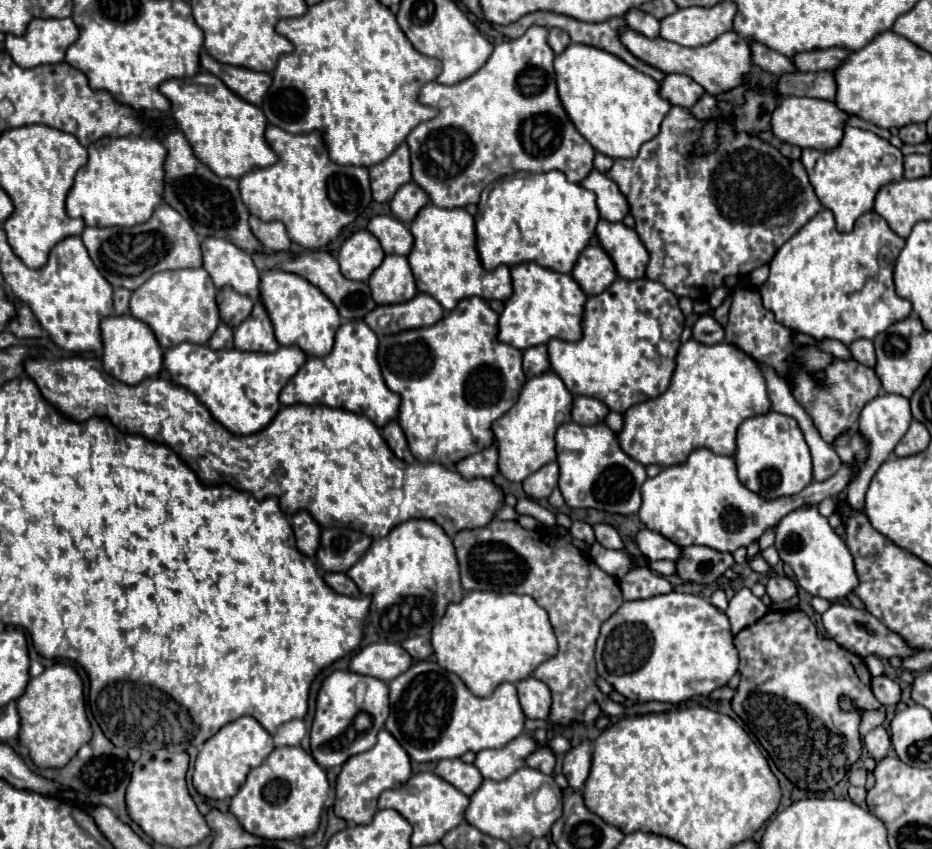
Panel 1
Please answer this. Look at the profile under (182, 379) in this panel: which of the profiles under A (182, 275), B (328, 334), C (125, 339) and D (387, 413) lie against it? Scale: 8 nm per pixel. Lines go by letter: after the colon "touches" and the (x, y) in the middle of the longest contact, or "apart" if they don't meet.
A: touches (188, 341)
B: touches (297, 346)
C: touches (163, 360)
D: touches (288, 381)

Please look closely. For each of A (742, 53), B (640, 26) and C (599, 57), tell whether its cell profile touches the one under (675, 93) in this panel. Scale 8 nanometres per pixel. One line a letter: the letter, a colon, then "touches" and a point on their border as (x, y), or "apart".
A: touches (690, 77)
B: apart
C: touches (662, 96)

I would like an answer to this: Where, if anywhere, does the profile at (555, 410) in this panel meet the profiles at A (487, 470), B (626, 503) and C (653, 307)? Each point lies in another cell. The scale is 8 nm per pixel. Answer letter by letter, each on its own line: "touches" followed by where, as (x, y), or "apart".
A: touches (498, 458)
B: touches (554, 438)
C: touches (563, 382)

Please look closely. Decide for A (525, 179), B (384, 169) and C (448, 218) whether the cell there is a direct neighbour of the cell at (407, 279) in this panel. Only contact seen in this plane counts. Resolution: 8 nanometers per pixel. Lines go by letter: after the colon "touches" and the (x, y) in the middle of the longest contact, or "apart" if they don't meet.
A: apart
B: apart
C: touches (412, 273)

